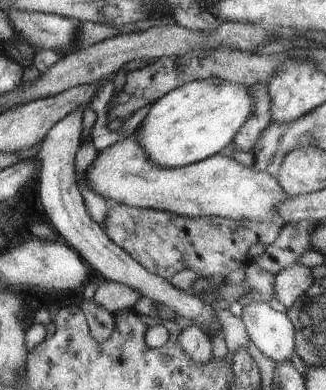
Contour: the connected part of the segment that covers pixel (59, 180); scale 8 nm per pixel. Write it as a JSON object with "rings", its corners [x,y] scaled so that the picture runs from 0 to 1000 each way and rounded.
{"rings":[[[261,267],[233,274],[224,285],[215,285],[187,310],[178,310],[138,349],[138,356],[123,367],[126,382],[110,395],[110,403],[126,410],[126,454],[120,454],[120,510],[150,554],[153,569],[169,579],[169,590],[181,592],[181,603],[202,613],[202,621],[218,631],[242,654],[267,669],[267,677],[279,690],[304,695],[325,718],[347,718],[350,723],[371,723],[377,731],[393,731],[420,746],[429,746],[445,762],[472,767],[475,772],[503,777],[525,792],[537,795],[537,803],[549,813],[571,813],[574,818],[592,818],[598,833],[617,838],[626,828],[660,828],[672,823],[666,815],[666,800],[653,797],[647,779],[635,774],[623,777],[617,764],[601,756],[586,756],[580,746],[561,746],[521,726],[521,718],[509,718],[482,703],[469,705],[457,700],[429,674],[420,674],[396,651],[383,646],[377,636],[353,628],[340,613],[328,608],[328,600],[316,592],[310,577],[304,577],[267,541],[261,513],[248,487],[239,477],[239,459],[233,456],[233,392],[245,374],[252,356],[252,300],[273,269]]]}

